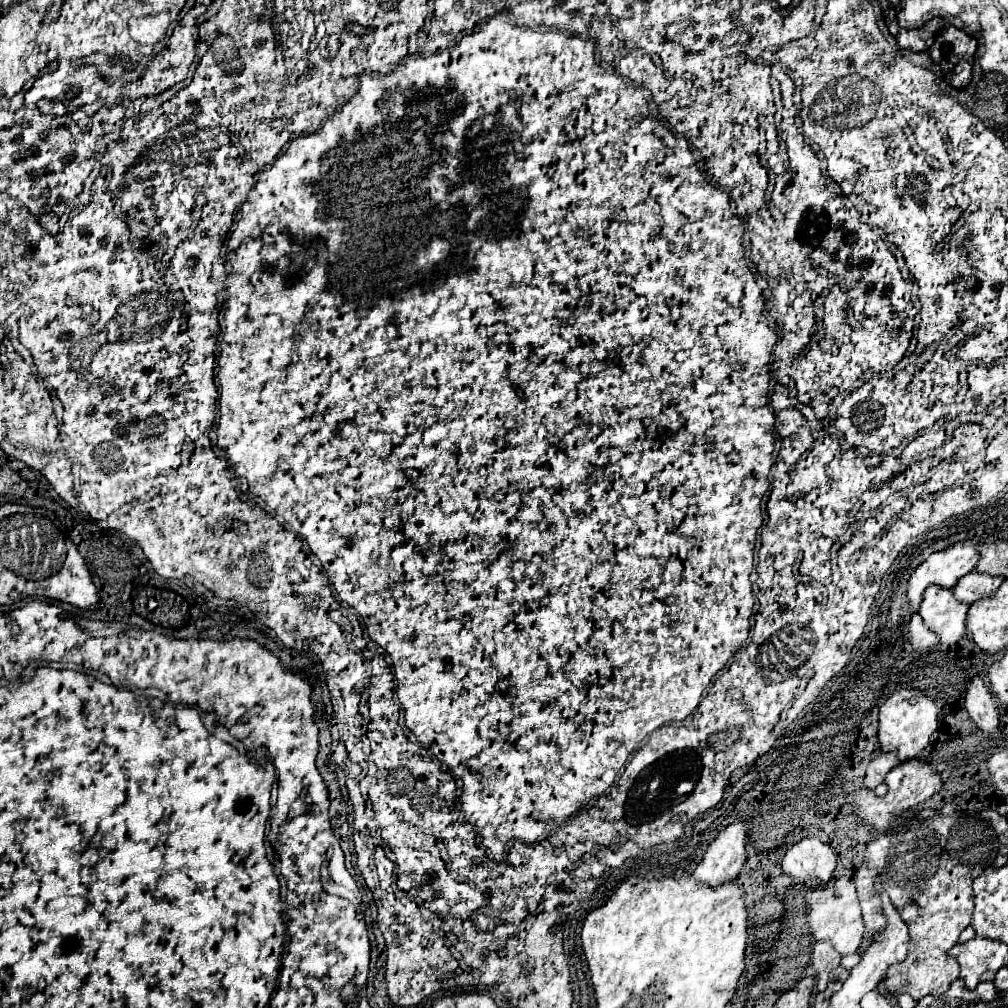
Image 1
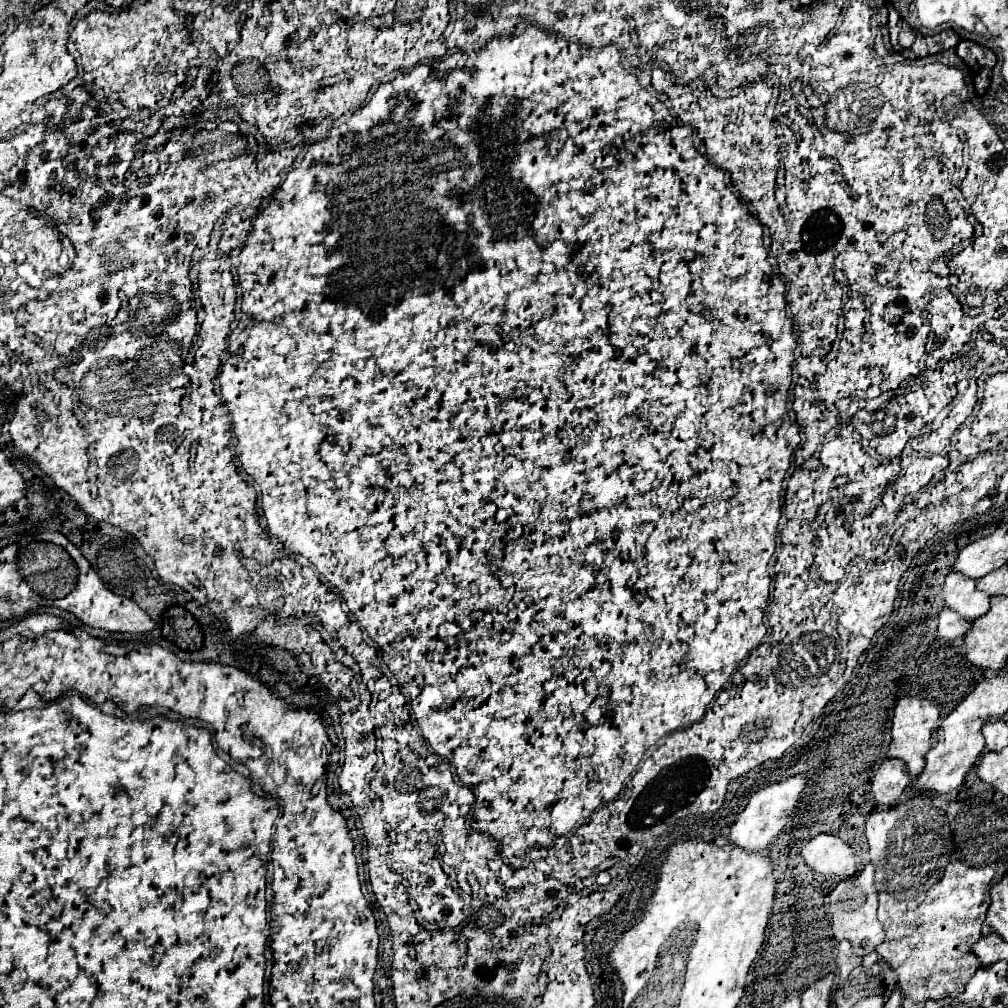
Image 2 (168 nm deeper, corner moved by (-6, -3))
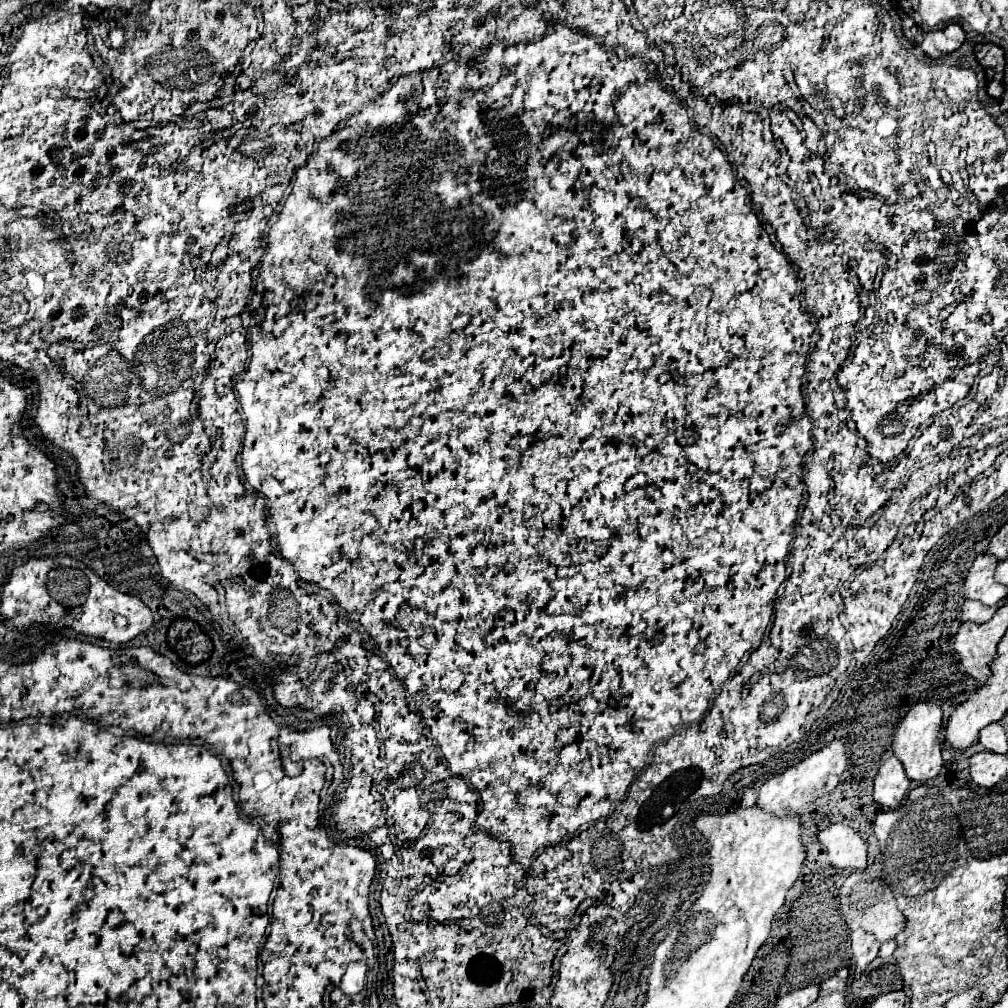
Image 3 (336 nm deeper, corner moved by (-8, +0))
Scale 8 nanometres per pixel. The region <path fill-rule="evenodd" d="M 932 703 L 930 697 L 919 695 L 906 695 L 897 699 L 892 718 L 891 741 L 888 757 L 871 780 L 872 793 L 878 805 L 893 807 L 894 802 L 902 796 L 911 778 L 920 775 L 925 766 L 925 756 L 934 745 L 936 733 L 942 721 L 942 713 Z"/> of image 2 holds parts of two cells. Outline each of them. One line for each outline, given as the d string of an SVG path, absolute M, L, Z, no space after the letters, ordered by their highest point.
M906 695L897 699L892 718L891 741L888 749L888 757L905 762L905 766L911 777L920 775L925 766L925 756L934 745L936 733L942 721L942 713L932 703L930 697L919 695Z
M892 757L885 758L871 780L871 792L877 804L893 807L910 784L911 778L905 762Z

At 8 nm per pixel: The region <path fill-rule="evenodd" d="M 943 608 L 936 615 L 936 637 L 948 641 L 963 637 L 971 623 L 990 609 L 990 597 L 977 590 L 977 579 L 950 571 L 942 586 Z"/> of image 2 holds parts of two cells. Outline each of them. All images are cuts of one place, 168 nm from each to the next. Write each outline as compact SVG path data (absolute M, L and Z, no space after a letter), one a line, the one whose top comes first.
M950 571L942 586L943 607L974 623L990 609L990 597L977 590L977 579Z
M943 607L940 613L936 615L936 637L948 641L963 637L971 628L971 622L955 614L953 610Z

